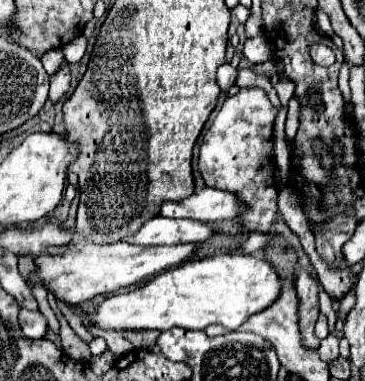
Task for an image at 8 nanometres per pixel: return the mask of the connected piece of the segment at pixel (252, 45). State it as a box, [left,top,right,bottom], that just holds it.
[242,35,272,63]

